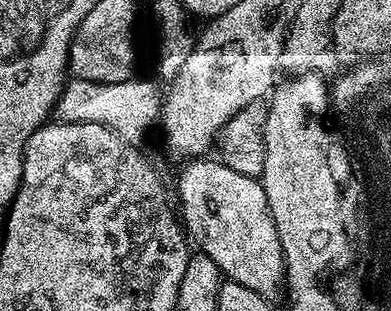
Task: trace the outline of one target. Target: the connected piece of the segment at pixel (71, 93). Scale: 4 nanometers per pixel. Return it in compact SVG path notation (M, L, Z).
M72 77L56 101L55 120L66 123L102 123L110 127L110 131L122 135L126 143L143 146L144 136L152 128L157 128L162 112L162 89L160 93L161 86L155 80L152 81L133 79L122 83L98 83Z

